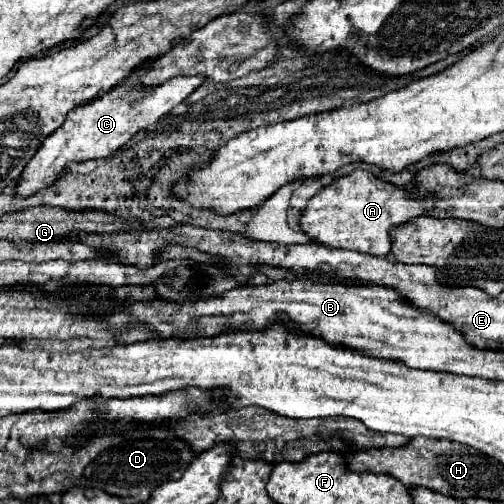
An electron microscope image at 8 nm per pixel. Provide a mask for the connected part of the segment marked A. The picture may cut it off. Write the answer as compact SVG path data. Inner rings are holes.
M354 170L350 174L338 176L330 186L324 186L316 196L312 196L300 216L302 232L312 240L328 248L356 250L372 256L386 256L390 250L388 228L408 222L414 216L422 216L434 206L436 198L410 200L406 188L396 188L376 180L372 172Z

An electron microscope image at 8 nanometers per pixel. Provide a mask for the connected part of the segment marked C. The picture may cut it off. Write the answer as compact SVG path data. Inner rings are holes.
M178 76L148 90L146 88L138 90L136 86L124 84L112 88L110 92L106 92L96 100L90 100L74 108L72 112L68 112L64 124L44 140L44 146L40 146L40 150L32 156L32 160L24 168L24 174L16 182L16 196L32 196L42 188L52 186L52 182L56 182L56 178L60 178L74 162L110 158L116 150L128 144L134 134L154 126L176 104L186 100L202 82L204 76L182 76L182 78Z

